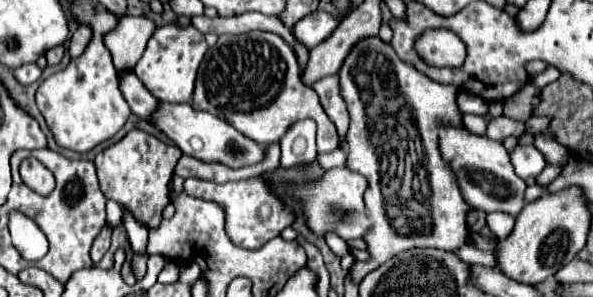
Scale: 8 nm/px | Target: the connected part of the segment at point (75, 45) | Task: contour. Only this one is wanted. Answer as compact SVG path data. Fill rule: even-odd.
M80 26L80 28L72 34L72 40L70 40L70 50L68 50L70 56L72 56L72 58L80 56L80 54L84 52L84 48L88 46L90 38L92 38L92 30L90 30L88 26Z

